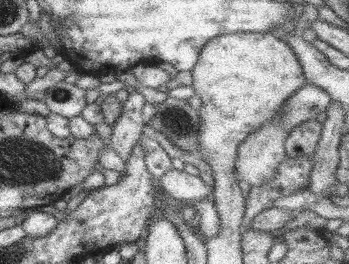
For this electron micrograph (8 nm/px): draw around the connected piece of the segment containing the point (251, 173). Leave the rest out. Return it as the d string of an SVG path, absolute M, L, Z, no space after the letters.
M305 84L296 93L293 93L284 102L277 116L274 117L274 121L261 125L239 145L236 164L238 180L246 180L251 186L263 186L265 182L269 182L277 173L277 166L286 158L284 144L287 135L297 125L316 119L317 115L326 111L332 103L331 97L324 90L312 84Z

